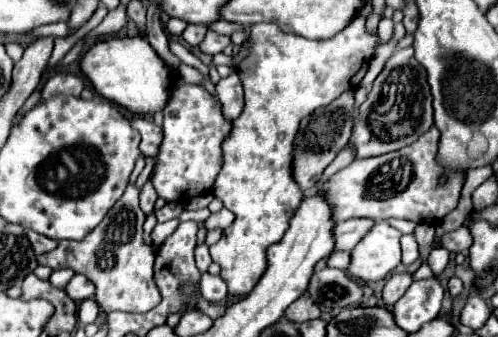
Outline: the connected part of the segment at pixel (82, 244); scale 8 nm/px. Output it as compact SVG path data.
M129 184L125 194L87 238L79 242L63 240L53 252L37 256L37 262L53 270L71 268L77 274L85 274L95 284L95 300L107 314L115 310L145 314L159 304L161 294L153 280L155 250L143 240L143 222L145 214L139 208L139 188Z

